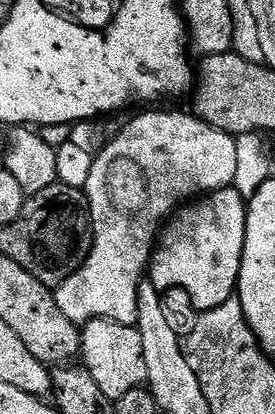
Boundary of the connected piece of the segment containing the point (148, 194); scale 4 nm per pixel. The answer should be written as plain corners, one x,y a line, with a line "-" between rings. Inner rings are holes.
190,111
142,113
132,118
94,157
84,188
94,228
94,242
85,261
69,275
63,276
62,286
53,290
60,311
64,311
64,315
79,327
96,319
137,326
138,287
147,276
156,238
164,222
183,203
233,186
235,179
236,140
231,134
214,129

